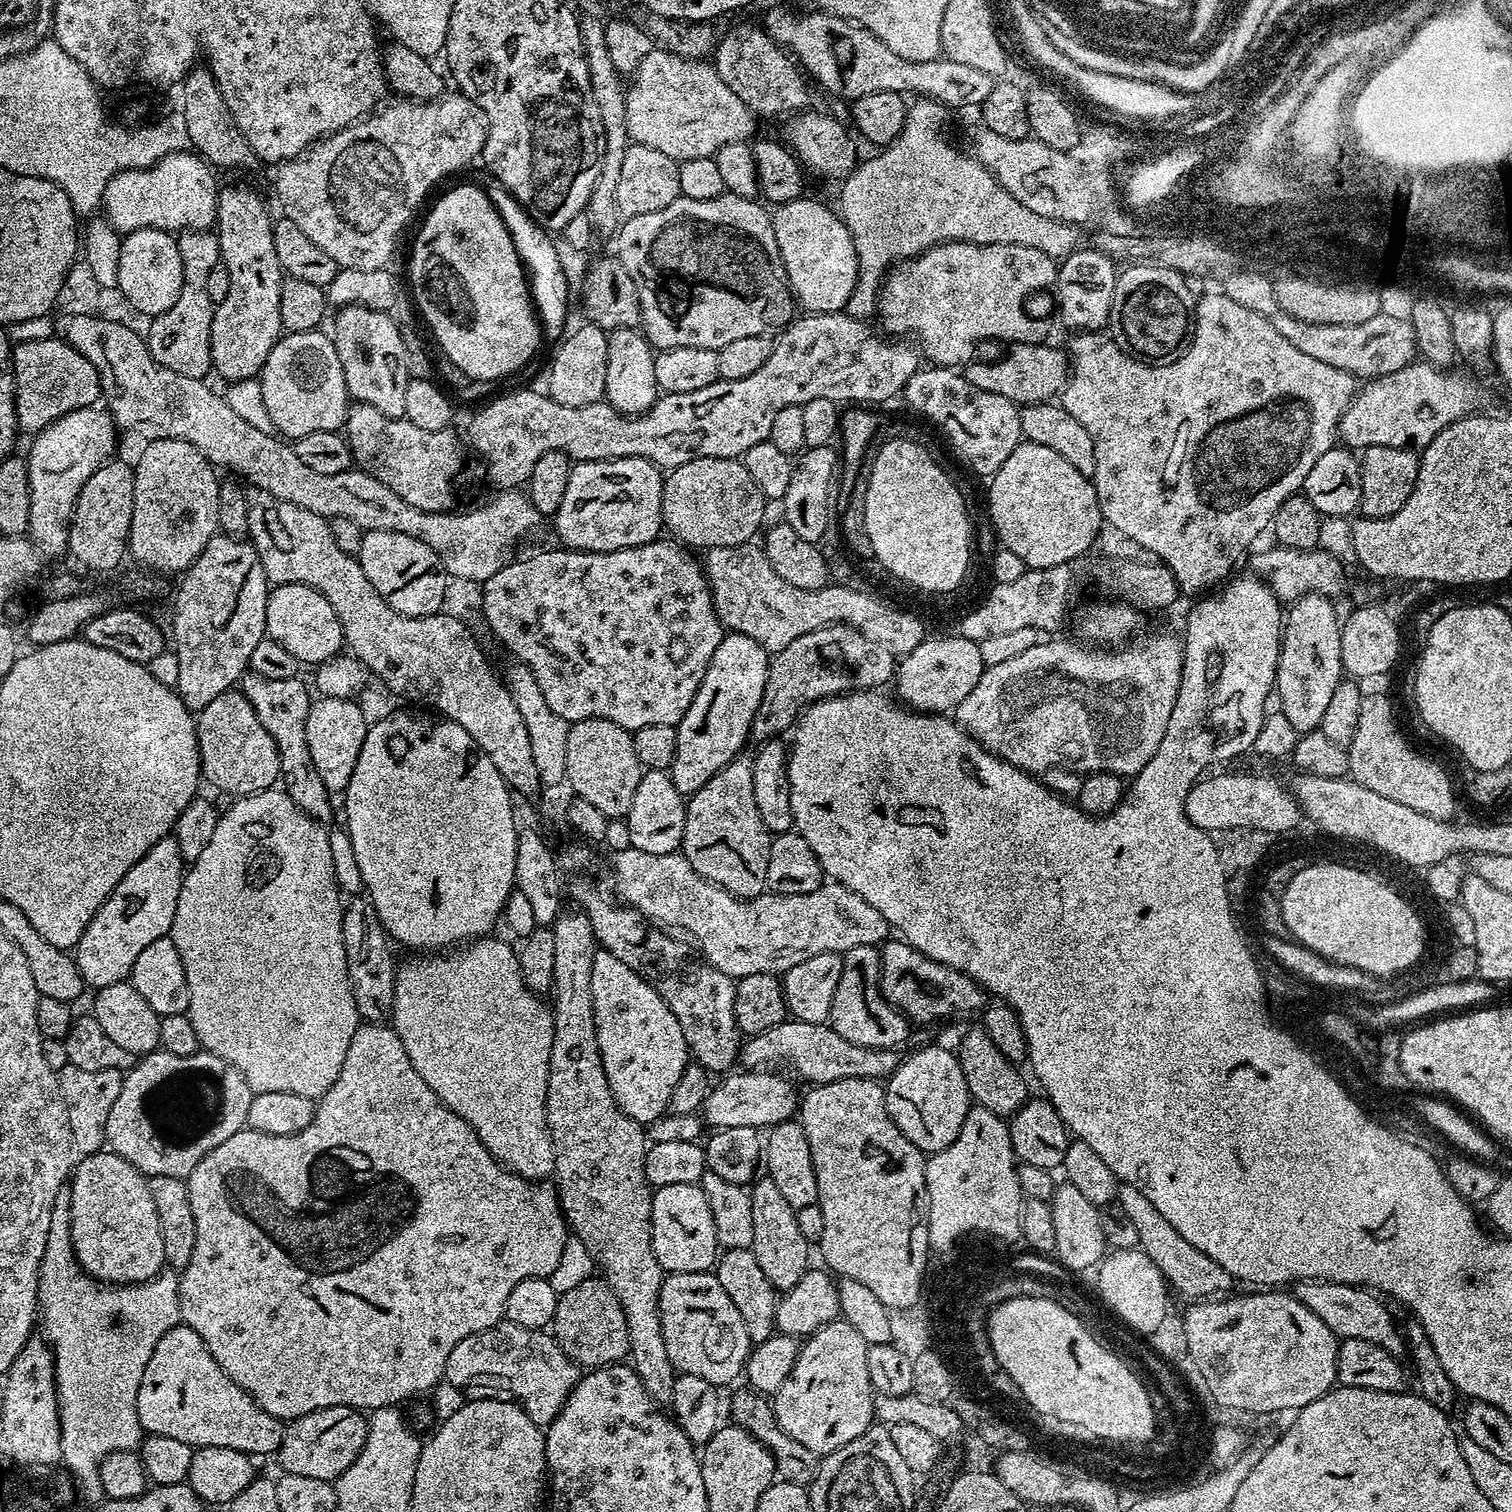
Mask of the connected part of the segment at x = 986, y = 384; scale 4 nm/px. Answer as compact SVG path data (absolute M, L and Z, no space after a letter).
M1048 342L1039 344L1016 344L1001 360L984 360L973 362L963 369L962 375L978 390L987 390L989 394L1002 394L1002 398L1010 398L1017 406L1047 404L1055 401L1068 384L1070 360Z

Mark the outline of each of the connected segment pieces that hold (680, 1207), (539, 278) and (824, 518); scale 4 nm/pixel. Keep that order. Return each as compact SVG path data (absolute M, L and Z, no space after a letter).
M699 1184L662 1186L652 1193L652 1245L654 1258L664 1267L665 1273L707 1272L717 1263L718 1245L714 1230L714 1214L710 1214L710 1202Z
M492 178L489 181L489 184L486 184L488 197L492 199L492 205L498 210L502 222L506 222L506 230L510 230L510 238L514 242L514 250L518 250L520 262L526 269L530 299L542 329L543 339L545 336L553 342L559 341L565 335L564 323L568 320L568 276L560 265L560 252L556 249L555 242L548 237L551 235L524 209L523 204L519 204L499 180Z
M832 446L808 448L795 461L790 478L790 490L784 495L782 507L783 519L792 527L794 534L798 534L798 538L806 538L806 542L819 545L829 535L828 527L831 524L833 527L834 524L832 511L836 508L836 499L842 490L841 473L841 453Z

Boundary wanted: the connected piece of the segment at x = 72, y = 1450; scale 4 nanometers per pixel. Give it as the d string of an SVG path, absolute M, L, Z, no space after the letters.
M68 1188L58 1190L58 1198L54 1198L54 1210L50 1214L50 1234L46 1234L46 1250L40 1263L40 1285L38 1286L38 1320L44 1323L43 1335L55 1356L56 1384L59 1390L60 1416L62 1426L62 1464L72 1471L71 1479L84 1491L88 1502L100 1502L105 1499L104 1487L100 1481L100 1464L110 1454L115 1452L130 1452L139 1449L142 1441L142 1429L138 1418L138 1386L142 1382L142 1374L146 1370L146 1362L150 1362L150 1354L154 1354L154 1346L158 1346L158 1338L169 1332L171 1328L181 1323L180 1319L180 1282L177 1273L172 1270L161 1271L159 1276L141 1284L105 1284L93 1280L76 1261L76 1251L72 1245L72 1227L70 1226L70 1194Z

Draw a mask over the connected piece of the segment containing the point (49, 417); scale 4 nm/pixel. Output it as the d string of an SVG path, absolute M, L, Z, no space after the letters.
M63 339L28 340L12 349L12 374L16 378L16 419L28 434L41 432L53 420L79 408L93 407L101 399L100 375L88 359Z

